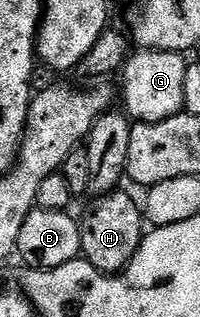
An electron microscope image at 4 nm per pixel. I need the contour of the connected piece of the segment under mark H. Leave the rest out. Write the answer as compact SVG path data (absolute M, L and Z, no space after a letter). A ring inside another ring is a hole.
M115 189L108 195L97 196L93 200L94 208L80 219L81 258L88 260L96 269L100 269L103 275L117 275L119 271L125 271L136 249L140 249L142 244L143 208L139 200L137 203L128 192L122 190Z

